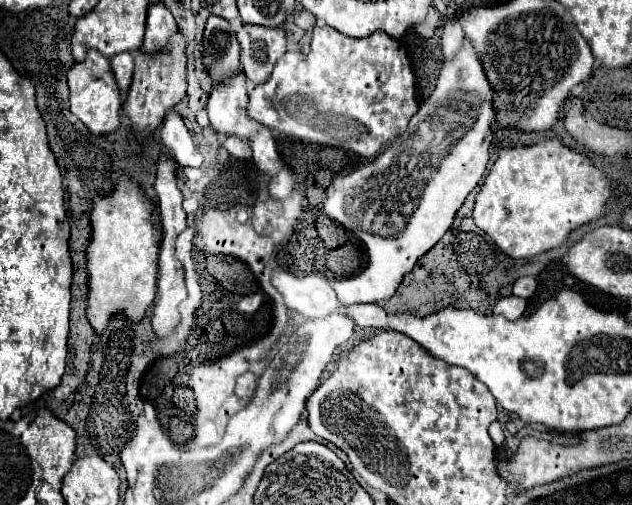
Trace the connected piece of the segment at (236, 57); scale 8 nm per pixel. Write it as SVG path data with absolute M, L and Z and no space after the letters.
M210 16L206 22L204 64L214 82L240 72L240 44L236 34L232 34L230 24L220 16Z

